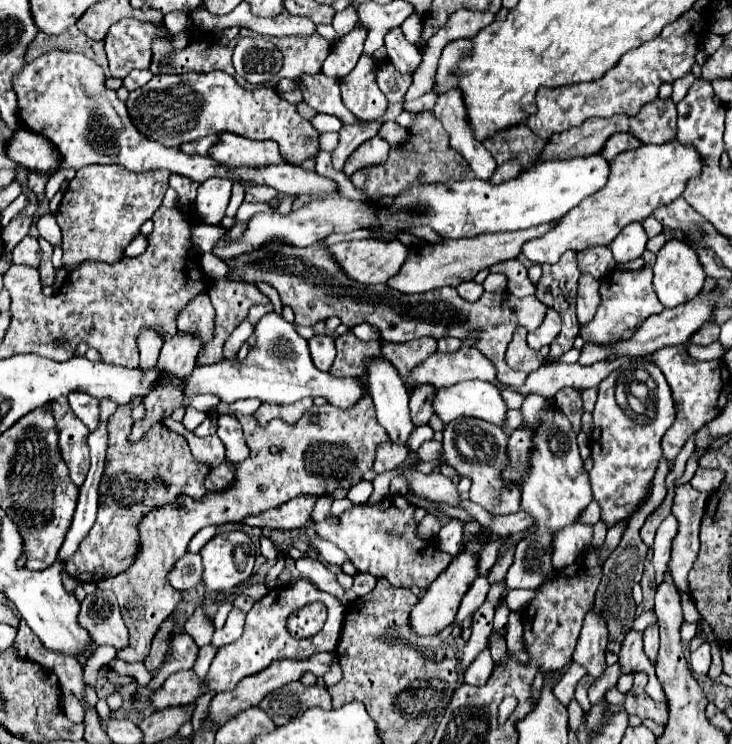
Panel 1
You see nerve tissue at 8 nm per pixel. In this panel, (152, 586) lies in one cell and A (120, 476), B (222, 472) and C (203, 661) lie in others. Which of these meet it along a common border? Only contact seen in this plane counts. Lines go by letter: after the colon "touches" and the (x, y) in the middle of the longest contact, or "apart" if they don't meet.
A: touches (139, 534)
B: touches (229, 486)
C: apart

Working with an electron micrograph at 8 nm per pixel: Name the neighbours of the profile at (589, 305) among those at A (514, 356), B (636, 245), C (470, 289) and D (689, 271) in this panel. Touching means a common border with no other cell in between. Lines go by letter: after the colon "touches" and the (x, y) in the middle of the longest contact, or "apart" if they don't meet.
A: apart
B: apart
C: apart
D: apart

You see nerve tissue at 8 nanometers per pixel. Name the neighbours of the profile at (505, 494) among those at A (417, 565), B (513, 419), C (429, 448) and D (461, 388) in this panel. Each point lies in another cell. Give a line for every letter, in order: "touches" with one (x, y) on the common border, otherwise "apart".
A: apart
B: touches (504, 429)
C: touches (441, 450)
D: touches (474, 417)

